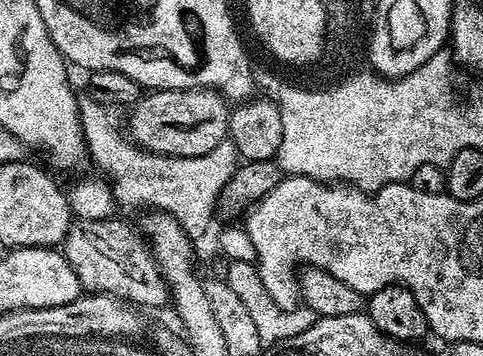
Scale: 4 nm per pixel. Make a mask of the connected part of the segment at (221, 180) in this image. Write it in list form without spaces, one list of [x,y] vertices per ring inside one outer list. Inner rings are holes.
[[[83,90],[78,93],[79,117],[83,137],[87,142],[87,152],[90,159],[95,159],[95,164],[100,168],[102,175],[109,178],[109,183],[114,189],[114,194],[120,201],[128,200],[131,204],[148,204],[149,207],[158,209],[159,212],[168,212],[175,221],[185,229],[188,236],[198,238],[203,232],[203,216],[207,216],[216,207],[221,190],[225,182],[234,174],[237,167],[237,153],[235,144],[230,138],[223,140],[209,154],[200,156],[159,156],[156,152],[144,152],[136,146],[126,135],[123,136],[115,129],[113,121],[107,117],[108,105],[98,104],[91,97],[90,92]]]

